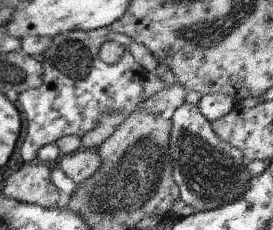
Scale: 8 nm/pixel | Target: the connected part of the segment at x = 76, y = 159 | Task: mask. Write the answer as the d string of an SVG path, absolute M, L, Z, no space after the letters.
M81 148L72 154L61 157L56 166L77 185L86 182L88 178L100 170L101 156L95 148Z

